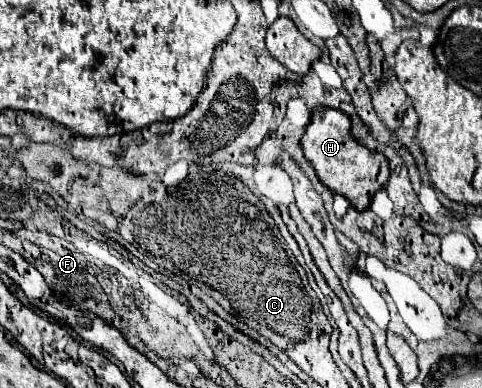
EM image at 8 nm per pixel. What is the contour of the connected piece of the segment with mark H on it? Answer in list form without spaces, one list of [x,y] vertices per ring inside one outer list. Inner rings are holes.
[[[337,109],[313,111],[311,123],[305,129],[301,147],[305,159],[313,165],[319,181],[333,193],[343,195],[357,211],[365,211],[371,203],[375,191],[383,187],[389,179],[389,163],[381,153],[371,153],[367,147],[361,147],[349,133],[349,117]]]

